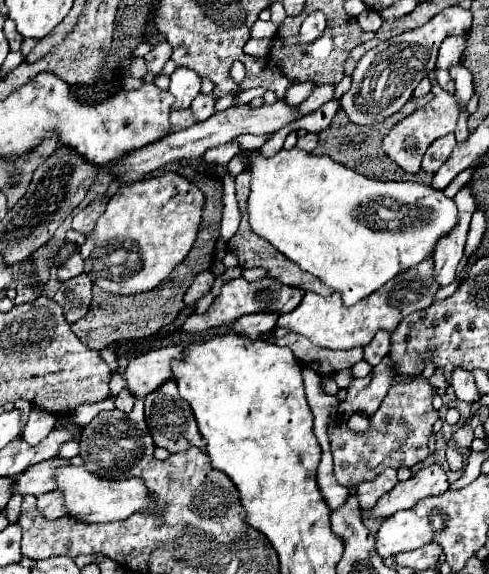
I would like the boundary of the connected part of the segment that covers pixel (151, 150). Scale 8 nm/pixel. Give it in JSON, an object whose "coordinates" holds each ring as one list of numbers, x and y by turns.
{"coordinates":[[279,99,277,103,273,105,261,105,257,109,251,109,247,105,239,105,239,107,229,107,227,111,221,111,221,113,213,113,207,121,203,123,195,123,187,129,181,129,181,131,175,131,175,133,169,133,165,135,161,141,155,141,147,147,141,147,133,153,129,153,129,157,117,165,113,169,113,175,115,177,121,177,125,183,131,183,131,181,139,181,143,179,145,173,151,173,155,171,157,167,169,163,169,161,179,161,179,159,199,159,203,157,203,153,211,147,219,147,219,145,225,145,229,143,231,139,235,139,237,135,243,135,243,133,253,133,253,135,269,135,269,133,275,133,283,127,287,127,289,123,297,121,299,119,299,107,293,107,293,105,287,105,283,99]]}

